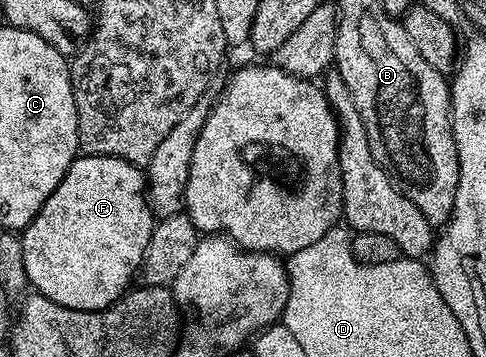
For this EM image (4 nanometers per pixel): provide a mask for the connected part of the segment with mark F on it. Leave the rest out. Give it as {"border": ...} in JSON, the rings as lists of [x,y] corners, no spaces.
{"border":[[[81,154],[70,165],[70,169],[66,169],[66,177],[62,177],[62,181],[58,181],[58,189],[54,189],[54,193],[50,193],[46,205],[42,205],[42,209],[36,214],[34,221],[30,221],[30,225],[22,232],[22,261],[26,265],[29,284],[39,294],[45,295],[50,301],[63,307],[79,311],[103,311],[104,308],[111,307],[112,304],[118,302],[121,295],[133,286],[132,278],[134,280],[137,278],[140,263],[144,260],[146,253],[146,245],[150,245],[153,226],[154,216],[152,206],[148,203],[148,184],[145,172],[134,166],[133,163],[127,163],[118,157]]]}

